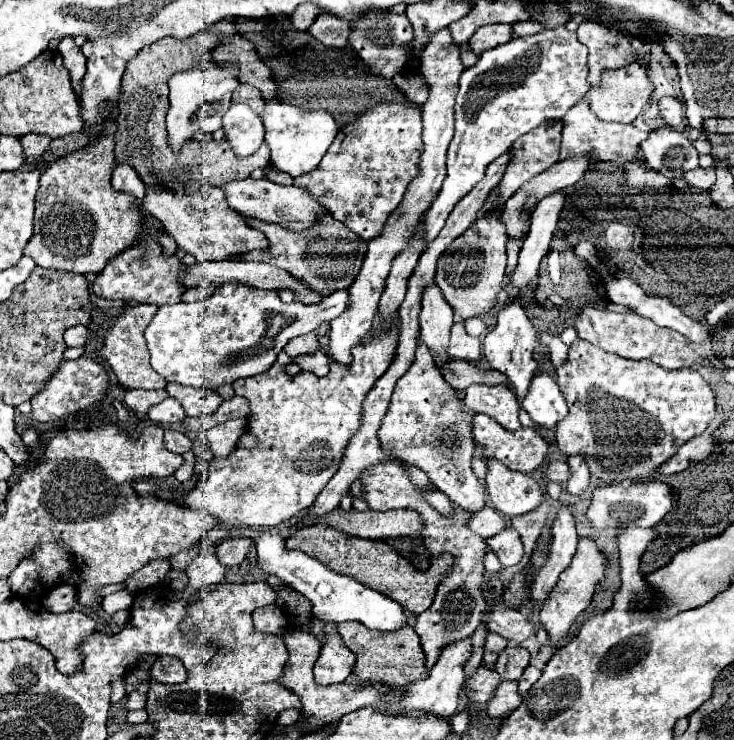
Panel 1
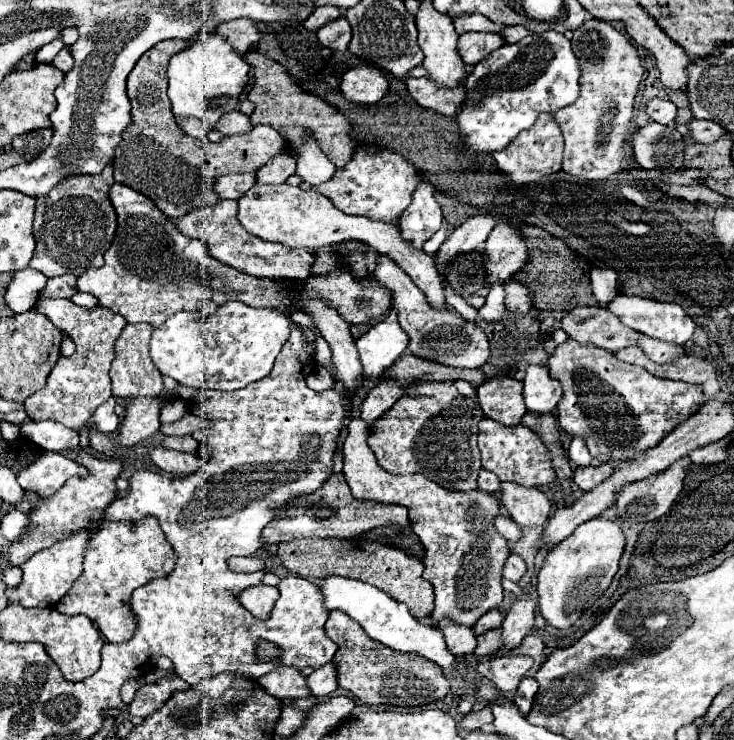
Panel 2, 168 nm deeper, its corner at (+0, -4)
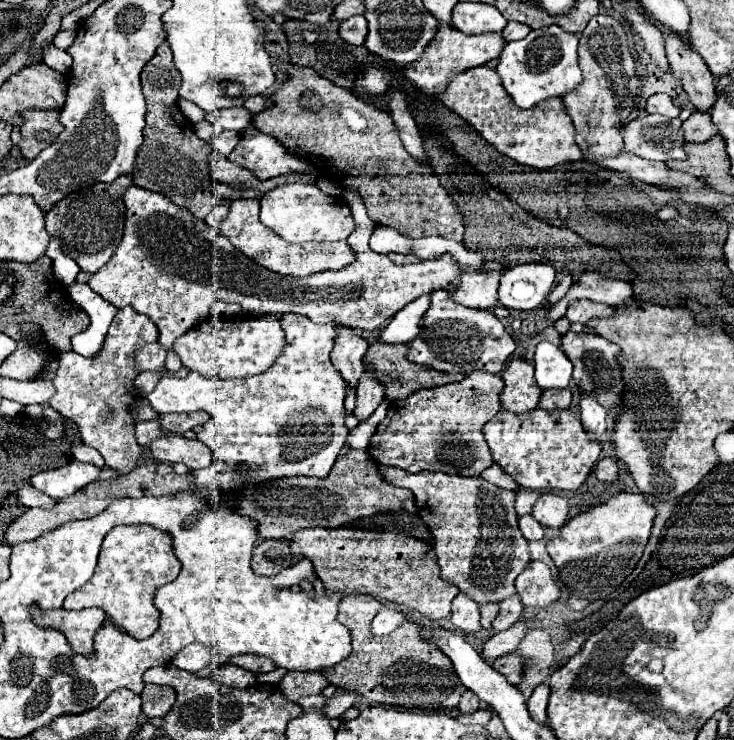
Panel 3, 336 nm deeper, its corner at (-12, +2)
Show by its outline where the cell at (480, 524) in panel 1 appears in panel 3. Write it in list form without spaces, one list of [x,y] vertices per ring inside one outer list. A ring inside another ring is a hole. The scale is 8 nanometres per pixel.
[[[522,515],[518,519],[520,523],[520,531],[522,535],[528,539],[528,541],[536,541],[536,539],[542,539],[544,537],[544,527],[532,517],[532,515]]]

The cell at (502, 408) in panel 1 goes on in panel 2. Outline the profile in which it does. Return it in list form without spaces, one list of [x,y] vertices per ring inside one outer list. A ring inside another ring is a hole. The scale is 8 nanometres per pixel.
[[[510,375],[492,377],[478,387],[478,403],[488,419],[502,425],[518,425],[526,413],[522,383]]]

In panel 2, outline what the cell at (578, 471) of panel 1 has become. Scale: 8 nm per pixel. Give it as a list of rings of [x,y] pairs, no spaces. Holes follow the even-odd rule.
[[[572,439],[570,447],[568,447],[568,457],[570,457],[572,465],[576,465],[576,467],[588,467],[588,465],[592,465],[592,457],[590,457],[588,449],[584,447],[582,439]]]

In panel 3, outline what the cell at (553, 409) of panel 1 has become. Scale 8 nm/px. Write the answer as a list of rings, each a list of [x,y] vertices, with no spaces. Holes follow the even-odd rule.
[[[548,341],[536,347],[534,355],[536,383],[540,389],[564,389],[572,379],[572,363],[564,351]]]

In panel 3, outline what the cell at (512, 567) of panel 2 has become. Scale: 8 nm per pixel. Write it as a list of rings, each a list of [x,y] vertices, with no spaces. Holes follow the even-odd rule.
[[[532,561],[516,579],[516,591],[524,605],[546,609],[560,597],[560,587],[550,575],[550,569],[542,561]]]

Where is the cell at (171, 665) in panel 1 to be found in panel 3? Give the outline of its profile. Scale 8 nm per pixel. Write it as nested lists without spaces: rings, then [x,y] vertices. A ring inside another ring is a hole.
[[[146,685],[142,689],[142,713],[146,717],[164,717],[174,701],[176,701],[176,693],[172,687],[164,687],[164,685]]]

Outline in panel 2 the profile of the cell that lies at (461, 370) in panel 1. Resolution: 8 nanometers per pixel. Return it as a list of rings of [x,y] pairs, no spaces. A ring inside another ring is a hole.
[[[412,353],[402,355],[386,373],[384,377],[390,379],[398,379],[400,385],[408,387],[414,379],[416,381],[456,381],[456,379],[464,379],[468,383],[472,383],[474,387],[480,387],[486,381],[486,375],[480,369],[458,369],[458,367],[450,367],[450,365],[442,365],[442,363],[434,363],[422,357],[416,357]]]

